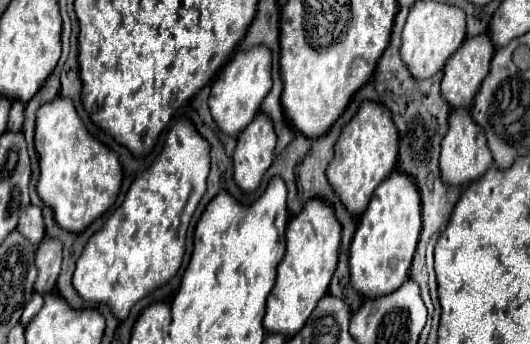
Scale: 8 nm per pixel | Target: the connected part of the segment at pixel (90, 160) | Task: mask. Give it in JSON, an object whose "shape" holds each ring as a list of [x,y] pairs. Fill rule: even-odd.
{"shape":[[[55,97],[39,107],[35,149],[41,167],[37,193],[53,209],[55,221],[61,229],[81,233],[115,203],[123,177],[117,153],[89,135],[71,99]]]}

